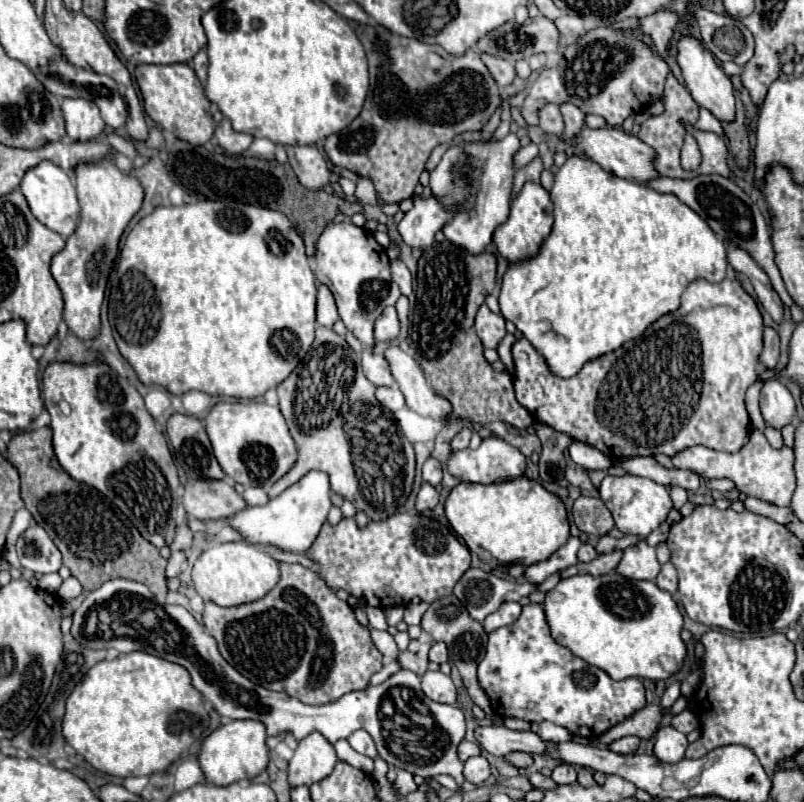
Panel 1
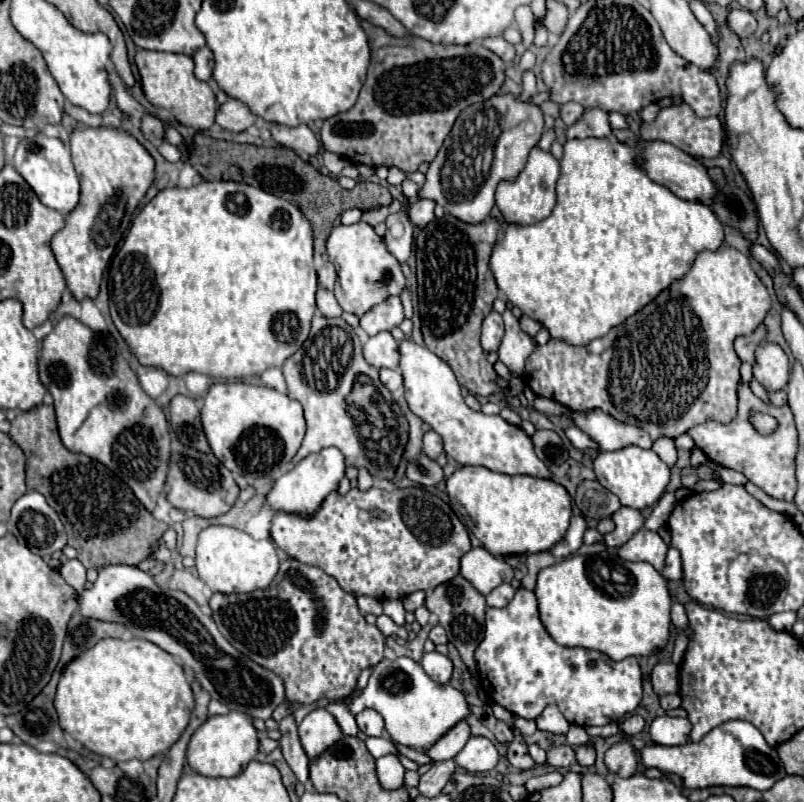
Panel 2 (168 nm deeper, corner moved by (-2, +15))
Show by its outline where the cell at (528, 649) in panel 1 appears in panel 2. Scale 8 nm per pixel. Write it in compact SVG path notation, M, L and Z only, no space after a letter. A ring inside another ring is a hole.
M519 588L515 598L505 608L487 608L485 620L485 638L475 650L475 660L479 668L479 678L485 694L499 706L509 712L535 720L545 706L555 704L563 716L577 726L603 726L617 722L633 712L643 696L643 682L637 658L625 658L621 662L611 660L609 656L589 650L589 648L567 648L557 644L545 630L539 618L539 602L531 590Z

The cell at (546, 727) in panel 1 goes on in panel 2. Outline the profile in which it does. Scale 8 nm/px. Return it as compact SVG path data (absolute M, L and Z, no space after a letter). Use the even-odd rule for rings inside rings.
M547 706L535 722L537 722L537 728L539 728L539 730L553 732L553 734L565 734L567 728L571 726L571 724L565 720L565 716L559 712L557 706Z

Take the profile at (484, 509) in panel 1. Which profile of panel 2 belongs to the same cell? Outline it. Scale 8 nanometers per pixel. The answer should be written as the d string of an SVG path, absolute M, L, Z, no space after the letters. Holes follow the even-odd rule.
M483 466L455 470L447 478L447 494L461 522L493 556L525 556L551 550L565 536L572 517L572 499L561 484L547 478L497 474Z

